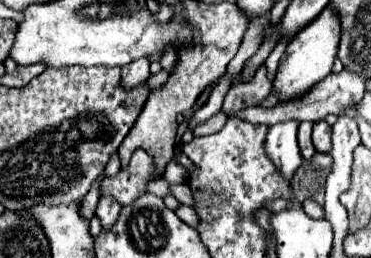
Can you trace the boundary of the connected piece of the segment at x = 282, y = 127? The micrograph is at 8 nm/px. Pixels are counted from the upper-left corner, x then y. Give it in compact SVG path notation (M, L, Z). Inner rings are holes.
M299 121L277 123L269 127L267 141L265 141L267 155L277 165L277 169L285 175L287 181L291 181L293 173L303 161L297 145L297 127L299 127Z

